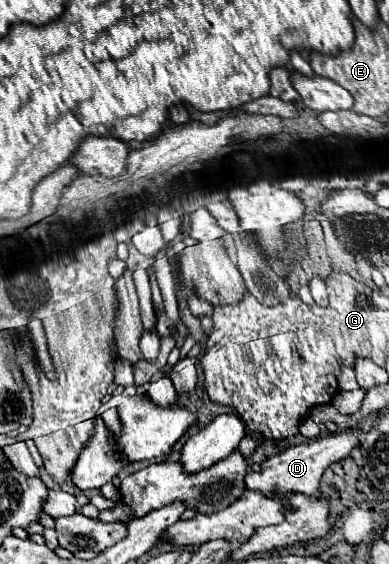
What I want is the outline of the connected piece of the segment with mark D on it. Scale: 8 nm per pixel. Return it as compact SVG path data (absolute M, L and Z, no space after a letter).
M345 429L341 433L331 433L327 437L311 439L307 443L303 443L303 445L287 447L279 455L273 455L267 461L263 461L259 473L253 473L253 471L247 473L245 475L245 489L259 491L265 497L279 497L279 495L297 493L297 491L305 493L305 495L315 495L319 491L319 481L321 481L323 471L331 463L349 457L353 447L359 445L359 435L361 435L359 429Z

